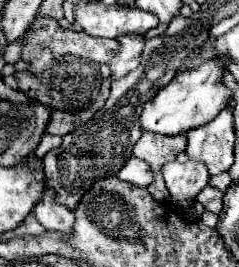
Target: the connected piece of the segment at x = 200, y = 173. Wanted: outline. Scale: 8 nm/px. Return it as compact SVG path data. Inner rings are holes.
M196 160L168 162L162 166L166 188L170 190L170 202L178 202L184 210L192 206L194 196L208 184L208 168Z

